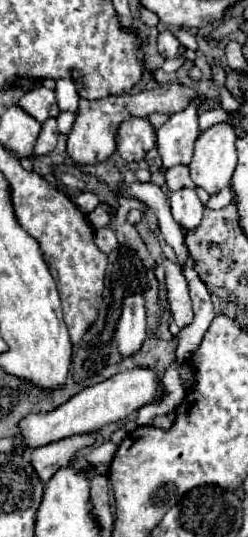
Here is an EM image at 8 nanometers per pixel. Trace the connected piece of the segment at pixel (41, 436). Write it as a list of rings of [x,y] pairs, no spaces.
[[[133,368],[127,372],[115,374],[105,382],[87,386],[79,394],[69,398],[69,402],[63,402],[61,406],[57,406],[51,412],[37,412],[37,414],[27,414],[25,418],[21,418],[21,422],[17,424],[19,436],[23,440],[21,454],[31,452],[39,446],[75,436],[75,434],[97,432],[101,426],[111,424],[111,422],[119,422],[119,420],[127,418],[131,412],[139,410],[141,406],[153,402],[161,392],[163,390],[161,390],[159,378],[149,368]]]

